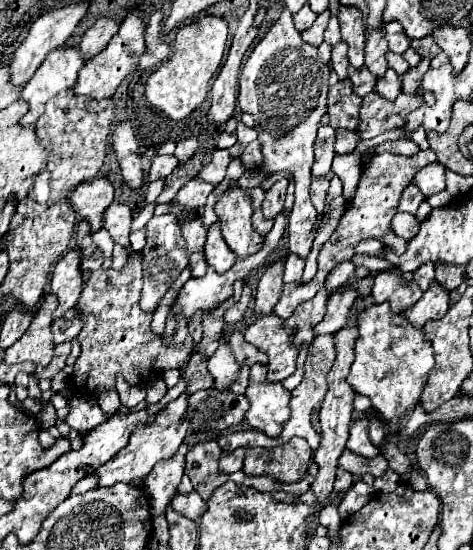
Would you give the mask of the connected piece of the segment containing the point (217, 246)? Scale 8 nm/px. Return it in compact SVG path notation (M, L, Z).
M214 223L208 229L204 255L206 255L206 263L218 273L224 273L234 265L236 255L232 255L232 251L228 251L228 245L224 243L224 237L220 233L220 223Z

